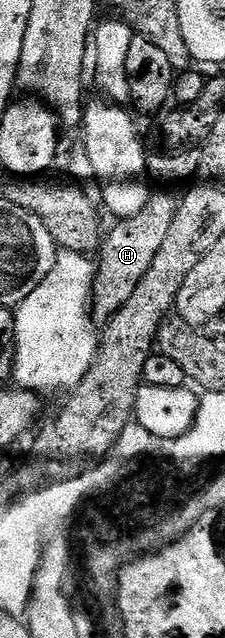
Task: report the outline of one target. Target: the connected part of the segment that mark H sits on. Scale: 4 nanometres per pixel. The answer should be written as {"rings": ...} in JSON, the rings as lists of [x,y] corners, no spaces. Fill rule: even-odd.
{"rings":[[[161,190],[161,193],[150,195],[147,206],[134,216],[116,221],[113,229],[108,229],[99,250],[94,279],[91,314],[96,321],[107,322],[110,317],[135,294],[135,286],[147,274],[151,262],[155,262],[155,254],[163,247],[167,234],[171,231],[171,222],[177,213],[178,197],[172,196],[172,191]]]}

